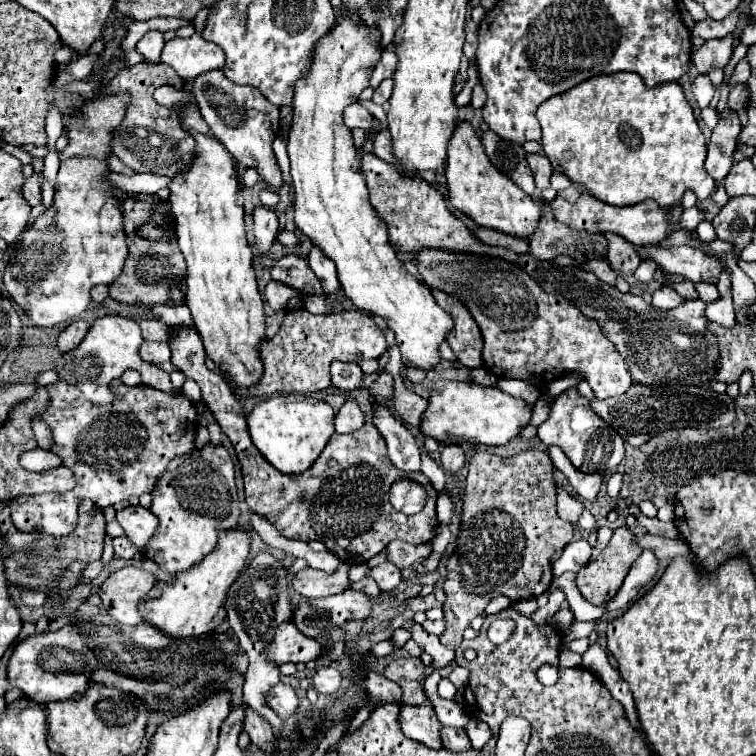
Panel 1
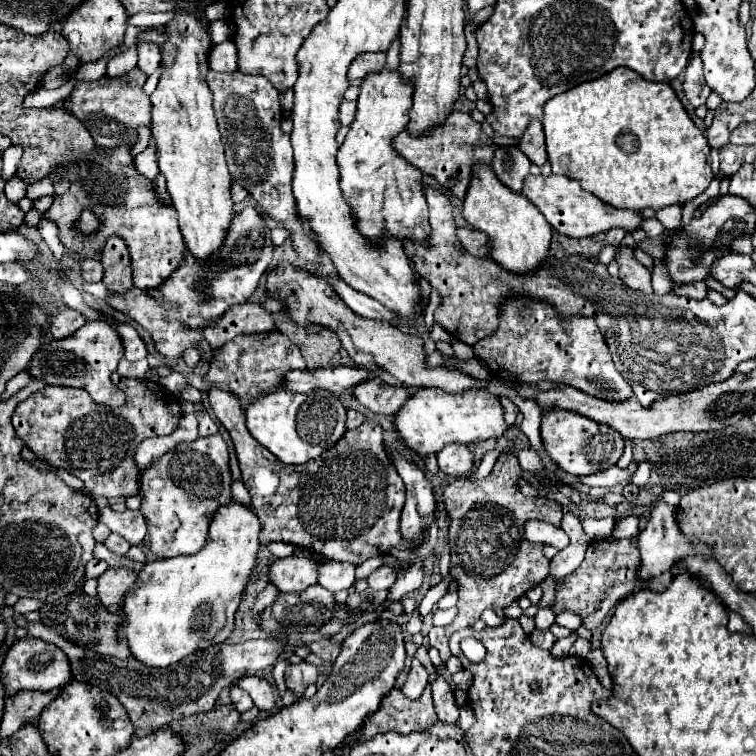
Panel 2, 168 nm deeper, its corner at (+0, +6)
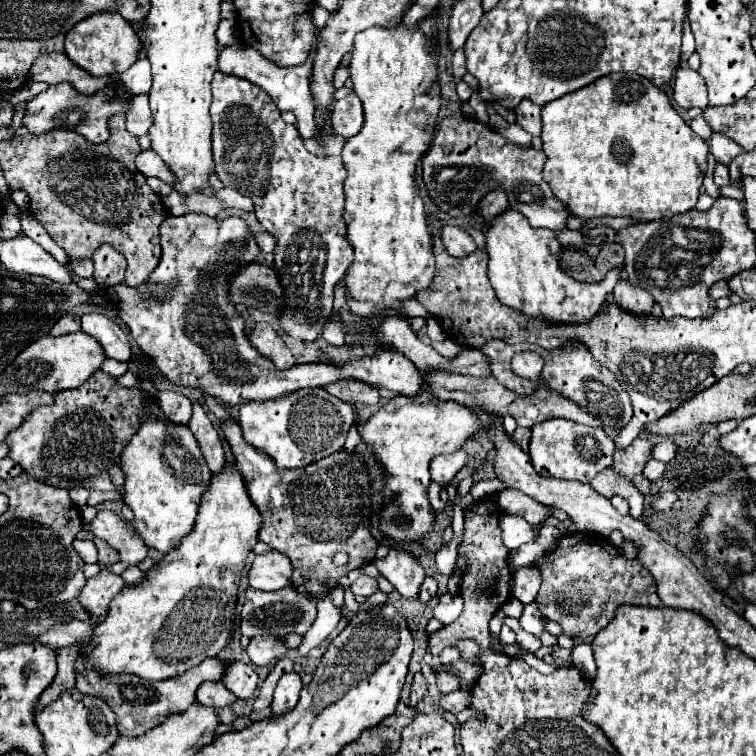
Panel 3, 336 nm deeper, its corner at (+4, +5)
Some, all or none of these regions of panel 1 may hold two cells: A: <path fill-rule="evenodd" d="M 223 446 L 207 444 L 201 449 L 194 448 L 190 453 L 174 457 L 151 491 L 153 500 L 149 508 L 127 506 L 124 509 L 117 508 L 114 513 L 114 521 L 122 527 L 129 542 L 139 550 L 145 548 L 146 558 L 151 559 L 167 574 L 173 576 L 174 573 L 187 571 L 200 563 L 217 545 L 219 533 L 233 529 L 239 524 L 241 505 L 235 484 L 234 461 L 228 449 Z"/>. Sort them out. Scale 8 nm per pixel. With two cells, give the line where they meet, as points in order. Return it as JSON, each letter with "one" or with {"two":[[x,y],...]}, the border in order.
{"A":{"two":[[147,508],[155,516],[157,525],[144,547]]}}

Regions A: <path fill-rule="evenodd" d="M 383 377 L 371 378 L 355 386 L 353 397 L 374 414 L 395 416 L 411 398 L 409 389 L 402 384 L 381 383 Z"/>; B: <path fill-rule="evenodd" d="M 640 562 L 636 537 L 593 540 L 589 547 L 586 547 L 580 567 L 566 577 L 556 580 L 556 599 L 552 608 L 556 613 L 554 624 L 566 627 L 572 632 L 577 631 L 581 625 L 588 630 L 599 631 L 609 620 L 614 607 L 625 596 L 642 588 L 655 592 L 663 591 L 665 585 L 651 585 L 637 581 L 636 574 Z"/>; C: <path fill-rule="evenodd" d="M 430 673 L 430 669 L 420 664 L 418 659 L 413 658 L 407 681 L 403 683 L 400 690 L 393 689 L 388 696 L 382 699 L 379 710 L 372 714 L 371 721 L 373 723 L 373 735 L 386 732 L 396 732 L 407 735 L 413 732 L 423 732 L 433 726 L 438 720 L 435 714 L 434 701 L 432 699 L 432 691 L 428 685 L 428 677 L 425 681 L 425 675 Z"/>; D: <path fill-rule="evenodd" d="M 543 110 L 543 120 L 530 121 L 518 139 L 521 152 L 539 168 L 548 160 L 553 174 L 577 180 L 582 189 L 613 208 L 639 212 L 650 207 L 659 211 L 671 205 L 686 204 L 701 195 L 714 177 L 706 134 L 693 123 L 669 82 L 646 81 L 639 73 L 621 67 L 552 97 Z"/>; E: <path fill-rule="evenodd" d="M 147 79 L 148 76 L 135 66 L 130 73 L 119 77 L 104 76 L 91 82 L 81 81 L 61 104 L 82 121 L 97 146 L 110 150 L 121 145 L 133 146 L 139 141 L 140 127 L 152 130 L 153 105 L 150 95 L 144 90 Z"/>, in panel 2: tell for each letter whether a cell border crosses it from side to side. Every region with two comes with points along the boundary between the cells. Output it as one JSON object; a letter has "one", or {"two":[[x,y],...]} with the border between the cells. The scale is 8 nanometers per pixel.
{"A":"one","B":{"two":[[556,614],[572,611],[580,617],[582,624]]},"C":{"two":[[427,683],[422,693],[415,699],[405,697],[400,690]]},"D":{"two":[[542,121],[541,126],[548,159]]},"E":"one"}

